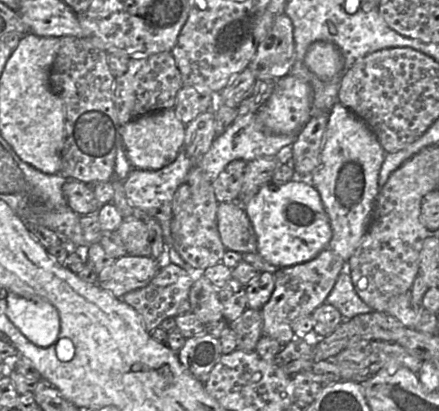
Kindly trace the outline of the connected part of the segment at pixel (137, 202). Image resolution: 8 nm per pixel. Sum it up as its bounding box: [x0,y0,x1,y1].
[114,146,203,281]

